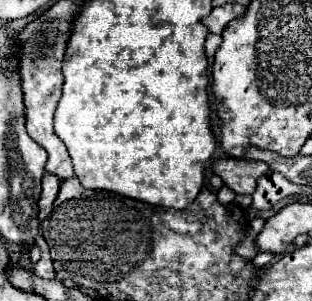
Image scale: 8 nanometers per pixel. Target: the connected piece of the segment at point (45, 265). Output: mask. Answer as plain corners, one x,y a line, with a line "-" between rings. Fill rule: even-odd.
39,234
39,236
37,236
37,240
35,240
33,244
41,248
41,260
39,260
39,262
35,262
29,270
31,270
31,272
35,272
35,274
37,274
37,276
41,276
41,278
55,278
55,270
53,270
51,256
49,256
49,246
45,244
43,236

